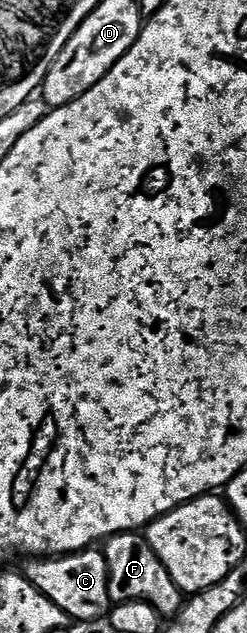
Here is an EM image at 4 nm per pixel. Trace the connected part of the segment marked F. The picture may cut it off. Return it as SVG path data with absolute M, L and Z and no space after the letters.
M125 531L105 540L104 554L110 561L110 597L115 604L145 602L162 617L177 616L184 606L184 592L164 569L160 557L148 545L145 534Z

